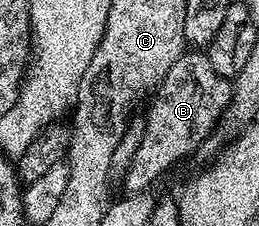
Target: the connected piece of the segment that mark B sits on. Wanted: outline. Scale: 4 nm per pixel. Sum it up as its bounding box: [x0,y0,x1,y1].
[124,51,231,191]

